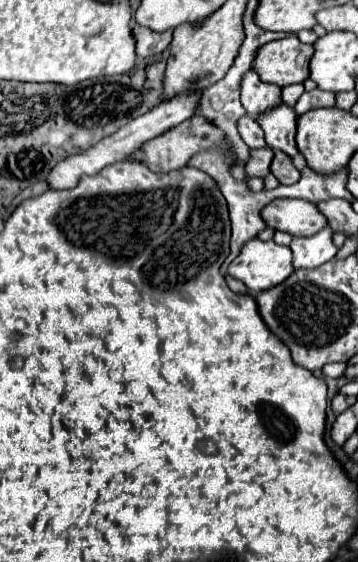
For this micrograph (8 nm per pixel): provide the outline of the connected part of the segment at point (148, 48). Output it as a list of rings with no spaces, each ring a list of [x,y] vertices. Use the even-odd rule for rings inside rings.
[[[136,24],[132,28],[132,34],[136,40],[136,54],[144,56],[144,58],[164,52],[172,42],[172,30],[166,30],[164,34],[160,34],[160,32],[154,32],[154,30],[148,30],[148,28]]]

